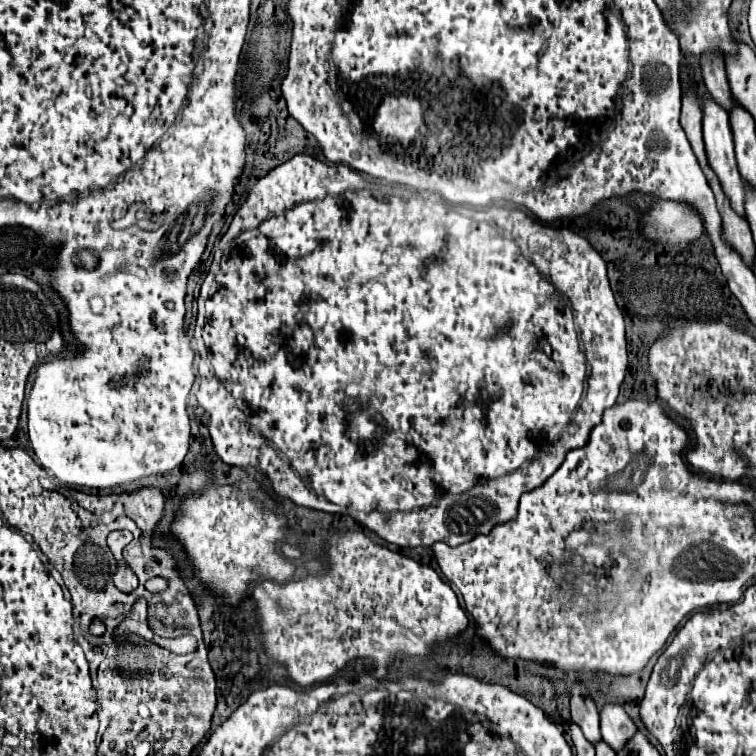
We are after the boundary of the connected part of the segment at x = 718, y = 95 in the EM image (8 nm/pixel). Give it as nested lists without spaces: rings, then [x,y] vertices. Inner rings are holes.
[[[703,54],[701,56],[701,68],[703,68],[705,86],[707,86],[707,92],[711,94],[711,98],[721,108],[731,112],[733,96],[731,96],[731,88],[727,82],[727,74],[725,74],[725,64],[721,62],[721,58],[711,56],[711,54]]]

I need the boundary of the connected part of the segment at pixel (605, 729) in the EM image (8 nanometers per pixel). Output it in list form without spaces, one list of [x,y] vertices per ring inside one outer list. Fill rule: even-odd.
[[[605,704],[605,708],[601,710],[601,734],[603,734],[603,740],[615,752],[619,752],[627,744],[627,738],[631,738],[631,734],[635,732],[637,732],[637,726],[627,716],[623,706]]]

